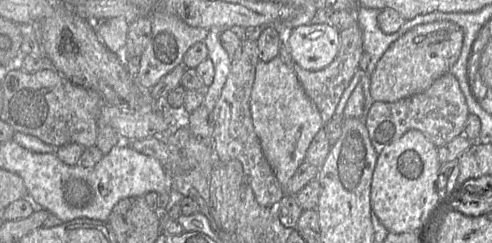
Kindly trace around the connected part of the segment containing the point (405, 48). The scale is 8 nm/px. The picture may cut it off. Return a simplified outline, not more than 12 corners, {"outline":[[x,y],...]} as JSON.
{"outline":[[418,25],[390,45],[371,74],[374,102],[425,91],[450,73],[463,30]]}

